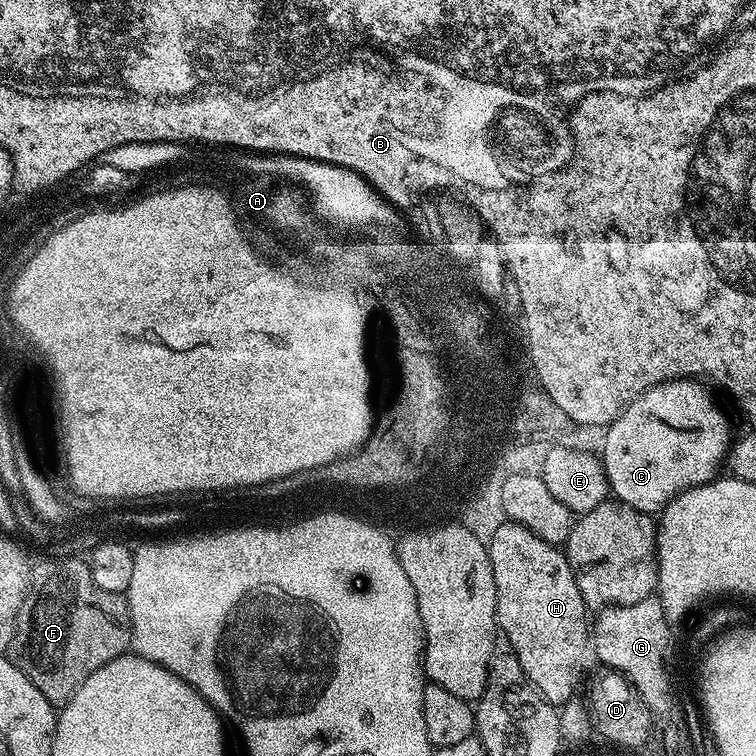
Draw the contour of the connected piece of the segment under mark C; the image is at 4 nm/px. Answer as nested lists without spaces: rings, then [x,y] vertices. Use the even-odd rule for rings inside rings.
[[[663,380],[661,384],[656,384],[653,388],[646,389],[641,396],[635,396],[620,411],[619,418],[607,425],[606,431],[603,433],[605,436],[602,463],[604,466],[604,477],[607,478],[611,495],[615,499],[622,501],[626,506],[634,506],[634,510],[638,510],[639,512],[656,514],[664,509],[680,492],[686,491],[693,484],[704,484],[707,480],[713,479],[717,475],[716,467],[719,464],[721,467],[722,461],[725,459],[730,447],[730,435],[728,436],[728,420],[724,417],[723,410],[712,401],[712,396],[707,390],[709,391],[703,383],[696,380]]]

